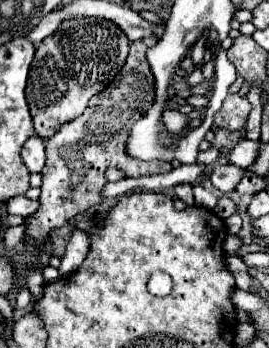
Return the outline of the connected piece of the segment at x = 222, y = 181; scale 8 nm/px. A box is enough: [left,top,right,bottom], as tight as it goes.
[211,165,245,193]

